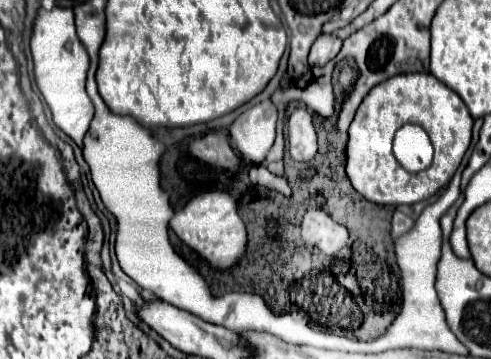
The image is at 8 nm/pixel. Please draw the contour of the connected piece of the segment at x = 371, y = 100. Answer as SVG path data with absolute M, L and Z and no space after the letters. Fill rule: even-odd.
M400 73L396 77L390 77L388 81L378 83L376 87L372 87L372 91L364 97L364 101L360 103L356 117L348 129L348 143L346 143L346 175L352 183L352 187L368 201L372 203L380 203L380 205L412 205L418 203L422 199L432 197L438 189L442 189L454 175L454 171L458 169L470 139L472 139L472 115L468 113L468 109L464 107L462 99L448 89L444 83L440 83L434 75L430 73ZM404 123L416 123L422 125L434 145L434 161L432 165L422 171L422 173L408 173L404 171L398 161L392 155L392 139L398 127L402 127Z

